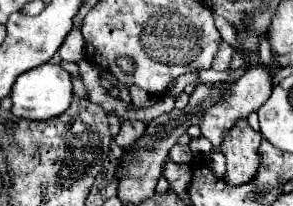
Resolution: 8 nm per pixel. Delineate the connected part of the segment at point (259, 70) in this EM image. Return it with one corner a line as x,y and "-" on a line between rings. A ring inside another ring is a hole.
264,63
252,65
238,81
234,81
234,83
230,85
230,91
232,91
232,93
230,93
228,97
222,97
214,107
210,107
210,109
206,111
206,115
202,117
200,129
202,129
202,135
204,135
208,141
212,141
214,149
220,147
222,135
224,135
226,127
230,127
230,125
232,125
236,119
240,119
240,117
248,117
252,111
258,111
258,109
262,107
262,103
266,103
266,99
272,95
272,89
274,89
272,77
274,77
274,73
272,73

